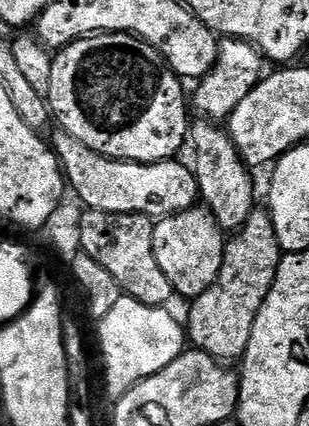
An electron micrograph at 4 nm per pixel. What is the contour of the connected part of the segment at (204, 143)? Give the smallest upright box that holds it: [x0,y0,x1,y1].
[189,123,257,234]

